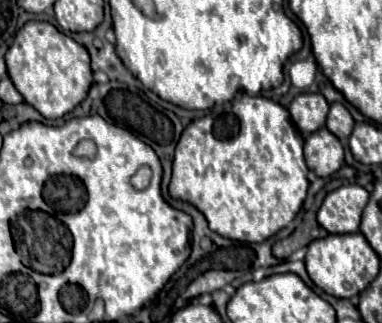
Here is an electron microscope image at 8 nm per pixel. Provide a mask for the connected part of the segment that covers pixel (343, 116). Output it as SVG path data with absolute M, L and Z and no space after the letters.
M332 104L330 112L328 112L328 120L326 120L326 128L340 140L346 140L352 134L354 128L354 118L350 116L350 112L342 106L342 104Z

